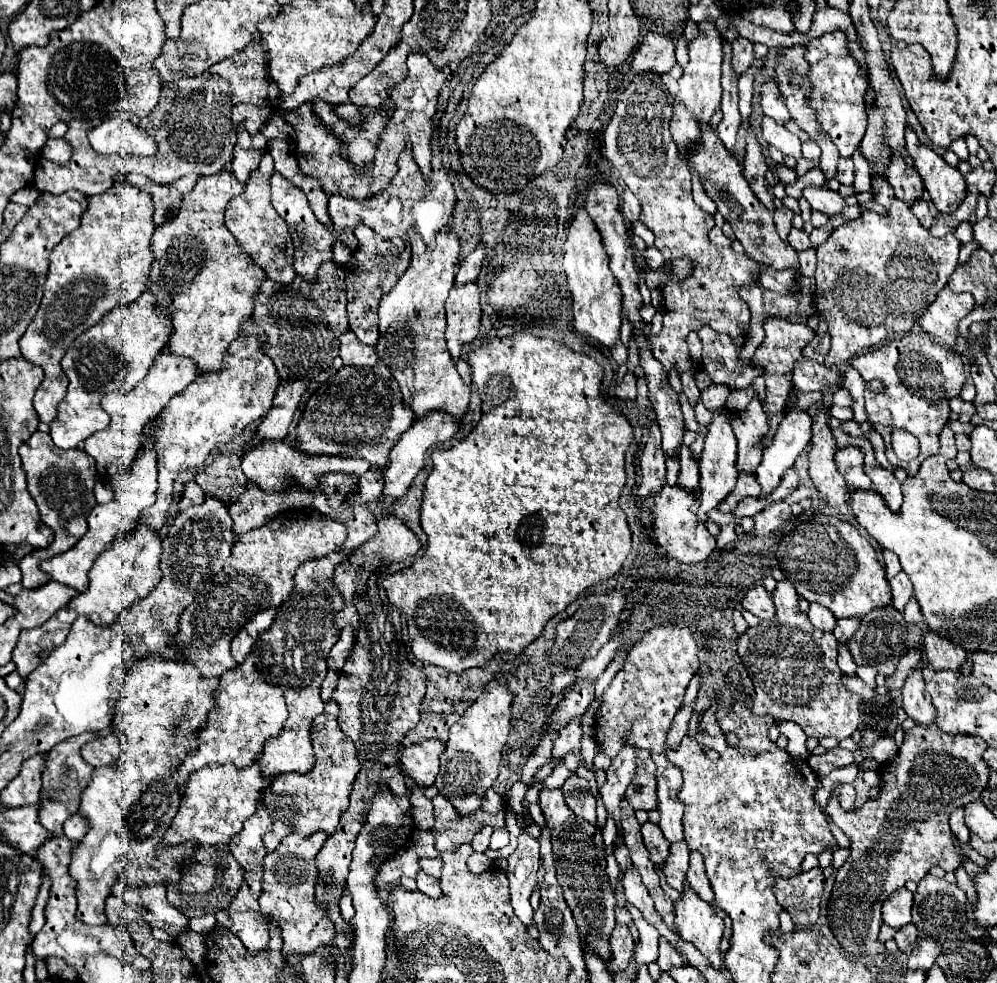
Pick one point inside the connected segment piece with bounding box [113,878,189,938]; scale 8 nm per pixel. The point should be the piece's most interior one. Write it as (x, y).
(150, 902)

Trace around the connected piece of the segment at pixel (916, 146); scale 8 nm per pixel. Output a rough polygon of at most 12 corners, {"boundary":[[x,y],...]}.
{"boundary":[[909,124],[905,150],[937,210],[955,212],[967,192],[963,174]]}

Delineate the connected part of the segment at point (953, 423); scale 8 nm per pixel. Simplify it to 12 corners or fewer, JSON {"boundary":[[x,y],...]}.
{"boundary":[[950,413],[947,426],[955,434],[970,436],[971,423],[961,423],[957,414]]}

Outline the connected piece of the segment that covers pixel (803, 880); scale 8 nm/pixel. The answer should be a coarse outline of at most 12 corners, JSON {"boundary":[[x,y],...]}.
{"boundary":[[823,868],[775,882],[775,896],[795,924],[815,924]]}

